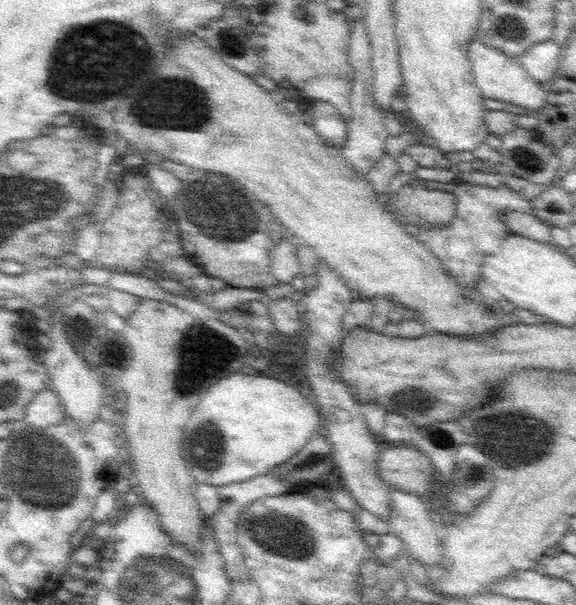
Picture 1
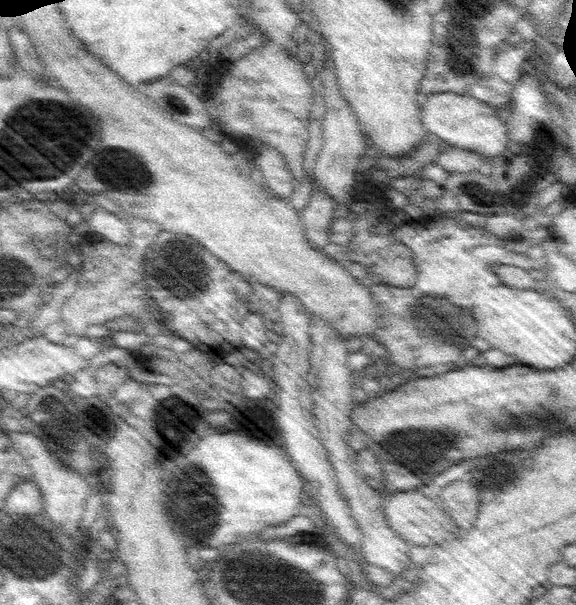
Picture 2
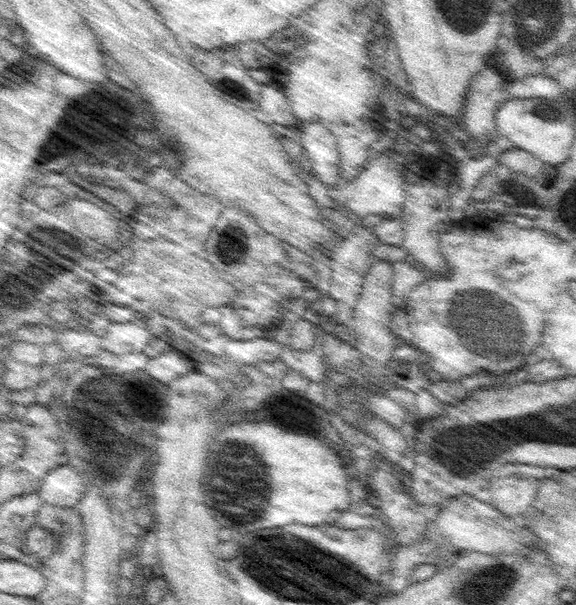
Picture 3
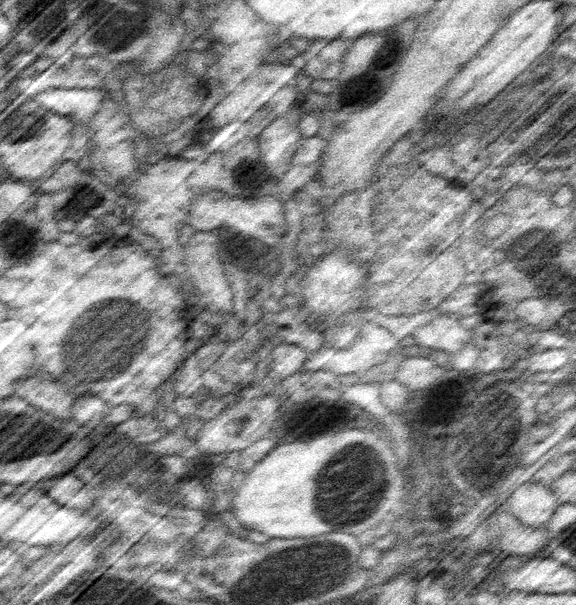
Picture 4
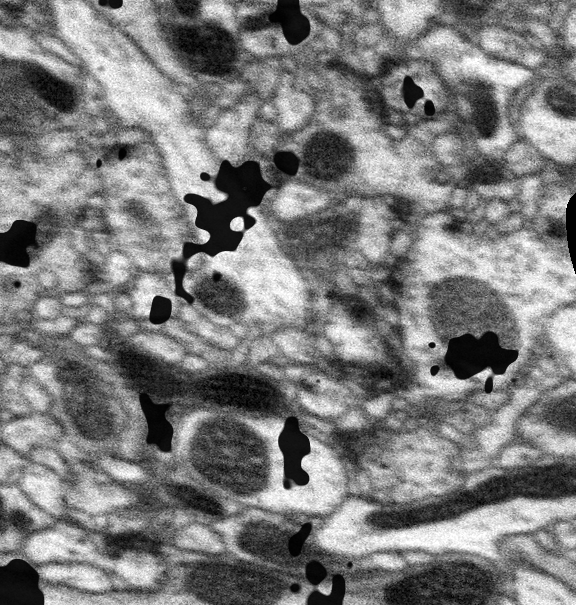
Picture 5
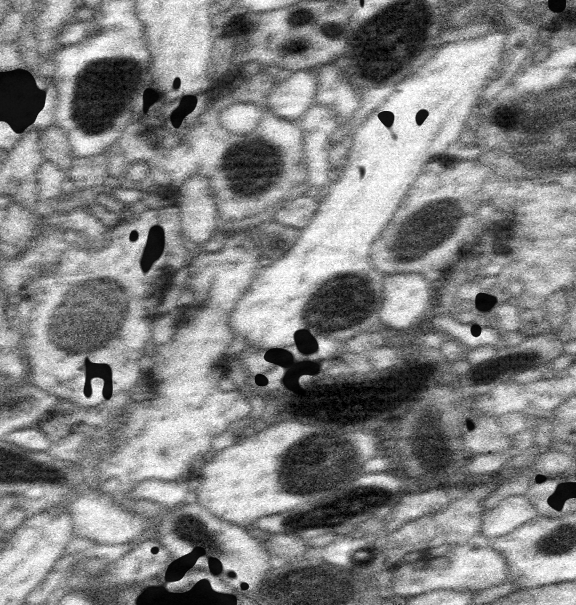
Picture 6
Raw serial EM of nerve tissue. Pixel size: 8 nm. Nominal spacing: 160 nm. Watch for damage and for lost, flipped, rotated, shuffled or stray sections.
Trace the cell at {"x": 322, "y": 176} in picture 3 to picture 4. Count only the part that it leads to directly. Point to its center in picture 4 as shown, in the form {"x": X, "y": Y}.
{"x": 277, "y": 144}

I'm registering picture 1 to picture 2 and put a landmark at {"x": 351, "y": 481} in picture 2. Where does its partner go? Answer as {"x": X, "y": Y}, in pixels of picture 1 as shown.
{"x": 371, "y": 429}

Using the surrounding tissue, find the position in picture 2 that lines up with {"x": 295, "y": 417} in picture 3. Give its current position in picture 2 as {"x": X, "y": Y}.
{"x": 255, "y": 427}

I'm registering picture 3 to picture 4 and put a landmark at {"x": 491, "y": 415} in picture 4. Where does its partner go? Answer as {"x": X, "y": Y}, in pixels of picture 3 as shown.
{"x": 103, "y": 412}

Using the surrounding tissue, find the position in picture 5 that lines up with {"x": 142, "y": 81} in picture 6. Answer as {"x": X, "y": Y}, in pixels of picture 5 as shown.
{"x": 437, "y": 87}

